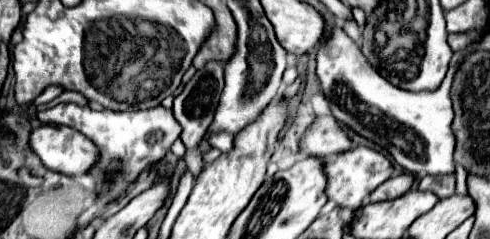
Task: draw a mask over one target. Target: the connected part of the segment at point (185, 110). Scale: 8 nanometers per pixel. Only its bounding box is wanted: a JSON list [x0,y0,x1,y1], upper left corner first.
[173,62,225,176]

